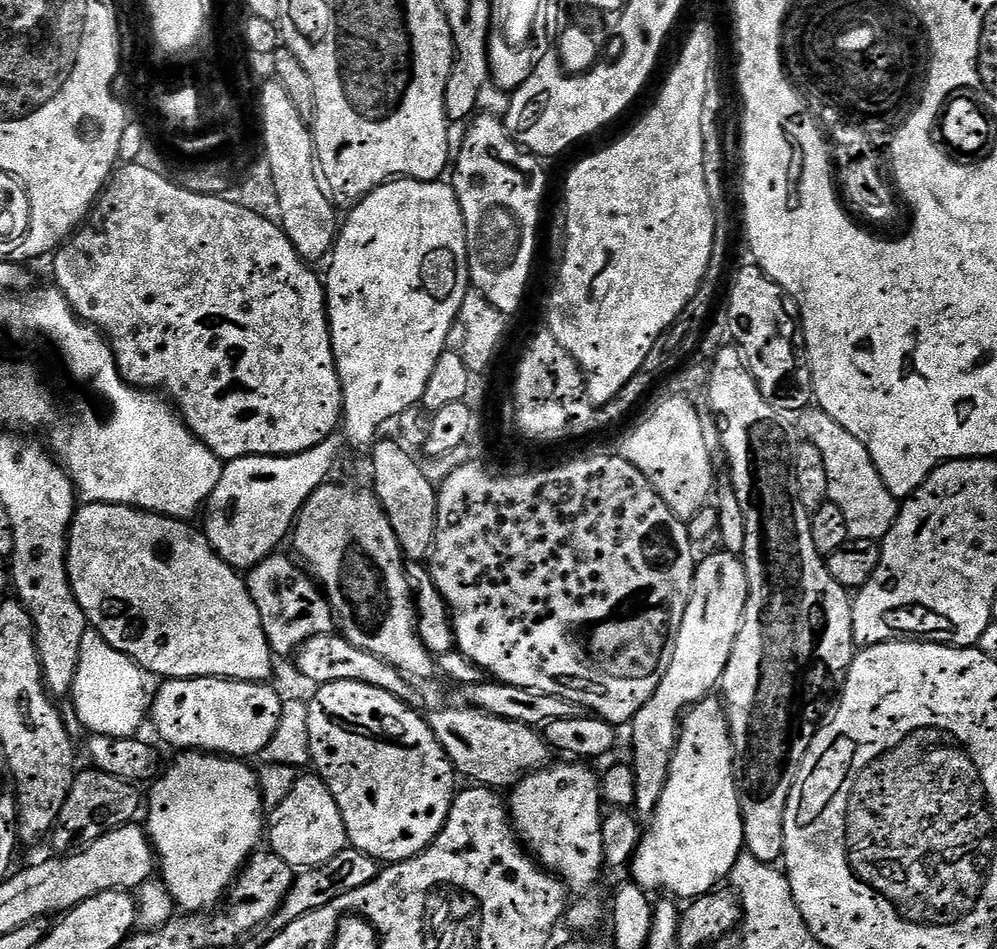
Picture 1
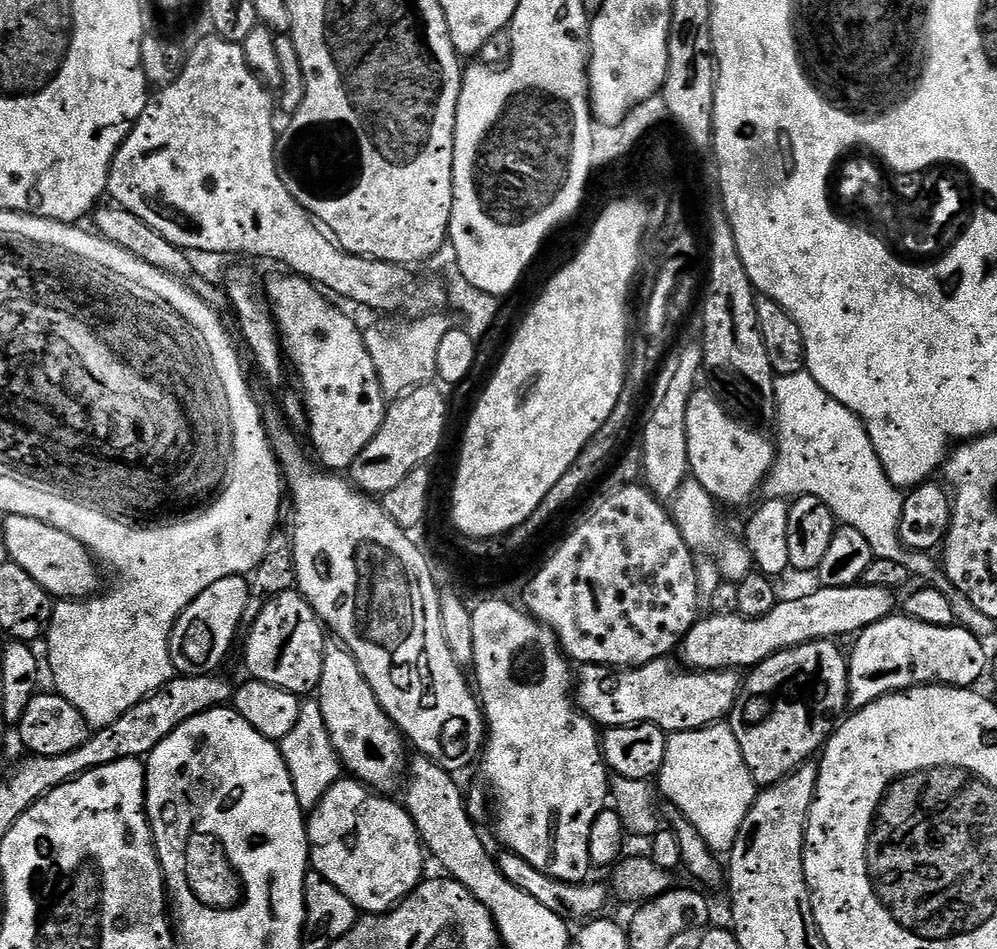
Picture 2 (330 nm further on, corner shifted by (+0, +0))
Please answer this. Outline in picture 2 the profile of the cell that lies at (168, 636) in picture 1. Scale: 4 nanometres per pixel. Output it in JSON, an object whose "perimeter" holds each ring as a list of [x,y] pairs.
{"perimeter":[[[4,516],[2,522],[9,561],[22,566],[22,570],[26,570],[26,574],[30,574],[38,586],[46,589],[49,596],[60,600],[83,600],[101,591],[101,569],[88,548],[78,542],[78,538],[70,538],[70,534],[62,530],[46,526],[46,522],[38,522],[38,518]]]}

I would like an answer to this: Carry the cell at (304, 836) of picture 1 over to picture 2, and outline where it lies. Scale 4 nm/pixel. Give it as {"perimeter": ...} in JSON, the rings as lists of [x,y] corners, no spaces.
{"perimeter":[[[342,778],[326,790],[326,794],[311,809],[307,817],[308,846],[310,864],[321,876],[325,876],[354,906],[364,914],[383,914],[396,907],[425,879],[425,845],[420,843],[420,835],[403,803],[395,804],[395,799],[374,792],[355,778]]]}

